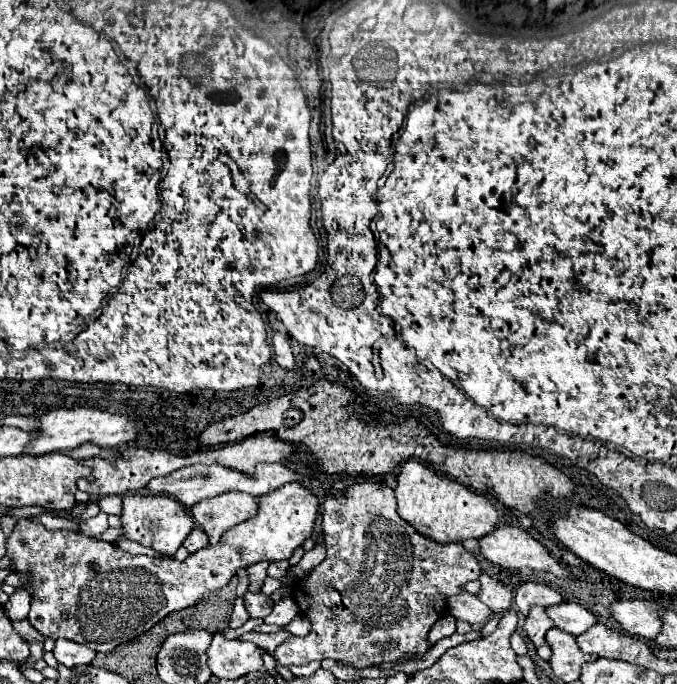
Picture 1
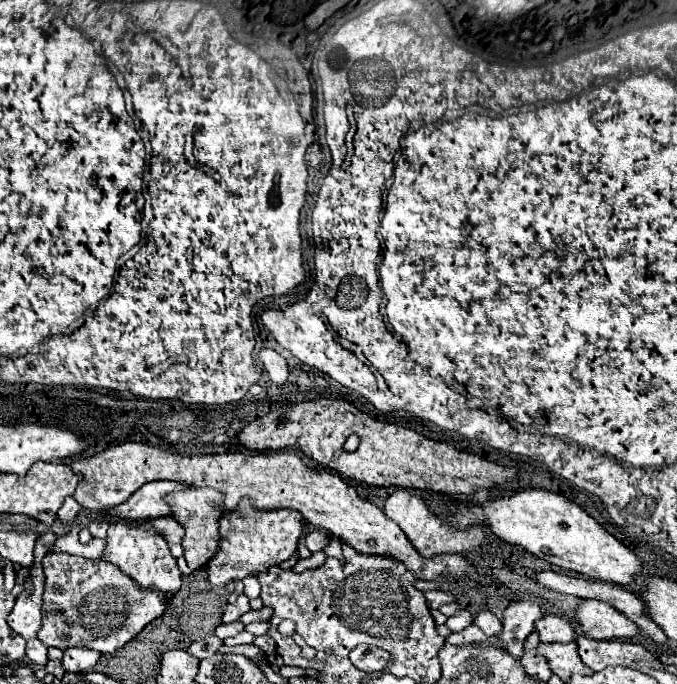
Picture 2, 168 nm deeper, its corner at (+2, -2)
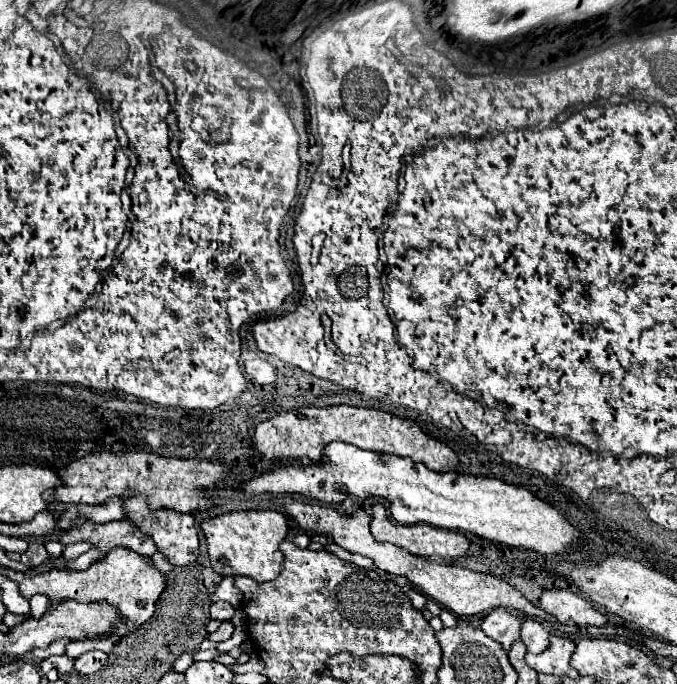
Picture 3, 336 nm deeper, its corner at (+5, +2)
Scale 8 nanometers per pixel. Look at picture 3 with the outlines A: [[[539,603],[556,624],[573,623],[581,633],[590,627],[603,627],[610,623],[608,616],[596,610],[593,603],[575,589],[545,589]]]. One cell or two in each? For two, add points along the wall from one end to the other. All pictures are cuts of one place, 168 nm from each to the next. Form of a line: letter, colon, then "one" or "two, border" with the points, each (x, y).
A: one

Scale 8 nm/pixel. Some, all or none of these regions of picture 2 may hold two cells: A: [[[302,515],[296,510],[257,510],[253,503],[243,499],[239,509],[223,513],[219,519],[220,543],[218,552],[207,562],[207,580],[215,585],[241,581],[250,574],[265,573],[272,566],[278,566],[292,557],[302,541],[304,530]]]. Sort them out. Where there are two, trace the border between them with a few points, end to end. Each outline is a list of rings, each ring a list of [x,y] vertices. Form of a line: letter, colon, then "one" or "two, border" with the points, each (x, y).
A: one

